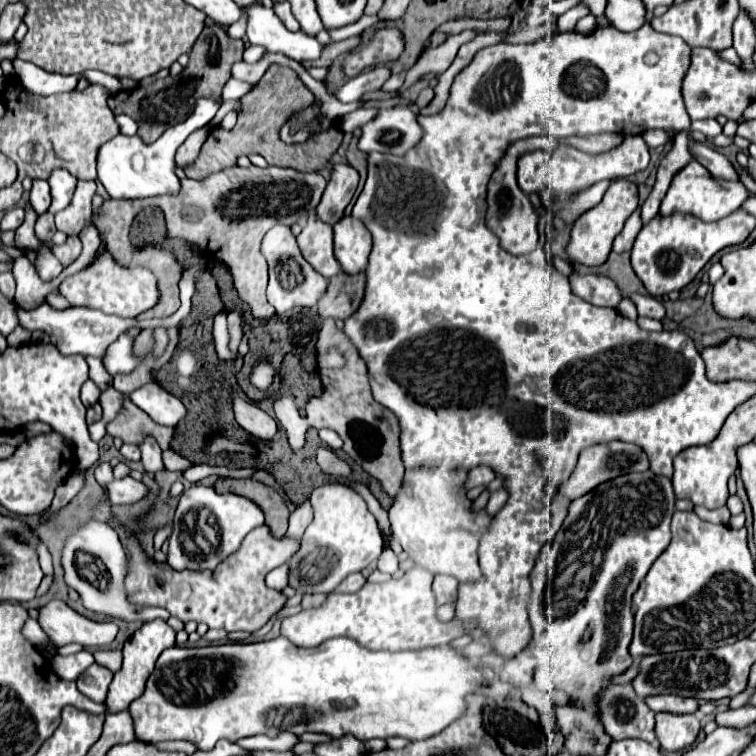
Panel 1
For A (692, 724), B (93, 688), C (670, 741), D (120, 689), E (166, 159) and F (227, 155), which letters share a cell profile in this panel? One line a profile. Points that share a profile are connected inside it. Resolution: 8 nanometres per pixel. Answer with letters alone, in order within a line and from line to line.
A C
B
D
E
F

